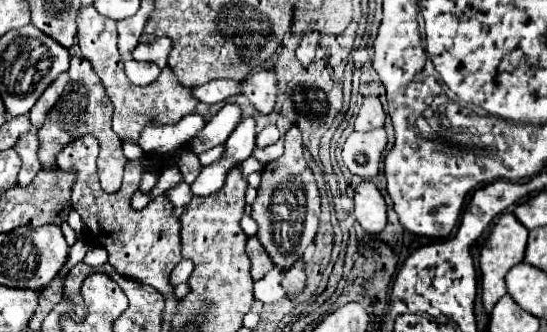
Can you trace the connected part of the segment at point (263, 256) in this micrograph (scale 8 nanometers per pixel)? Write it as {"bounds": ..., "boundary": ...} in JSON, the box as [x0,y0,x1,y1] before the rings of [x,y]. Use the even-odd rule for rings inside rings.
{"bounds":[245,237,275,281],"boundary":[[[249,237],[249,239],[247,239],[245,253],[247,253],[247,257],[251,259],[251,277],[253,277],[253,281],[261,279],[267,271],[275,269],[275,265],[271,263],[269,255],[265,253],[265,249],[261,247],[261,243],[259,243],[257,237]]]}

